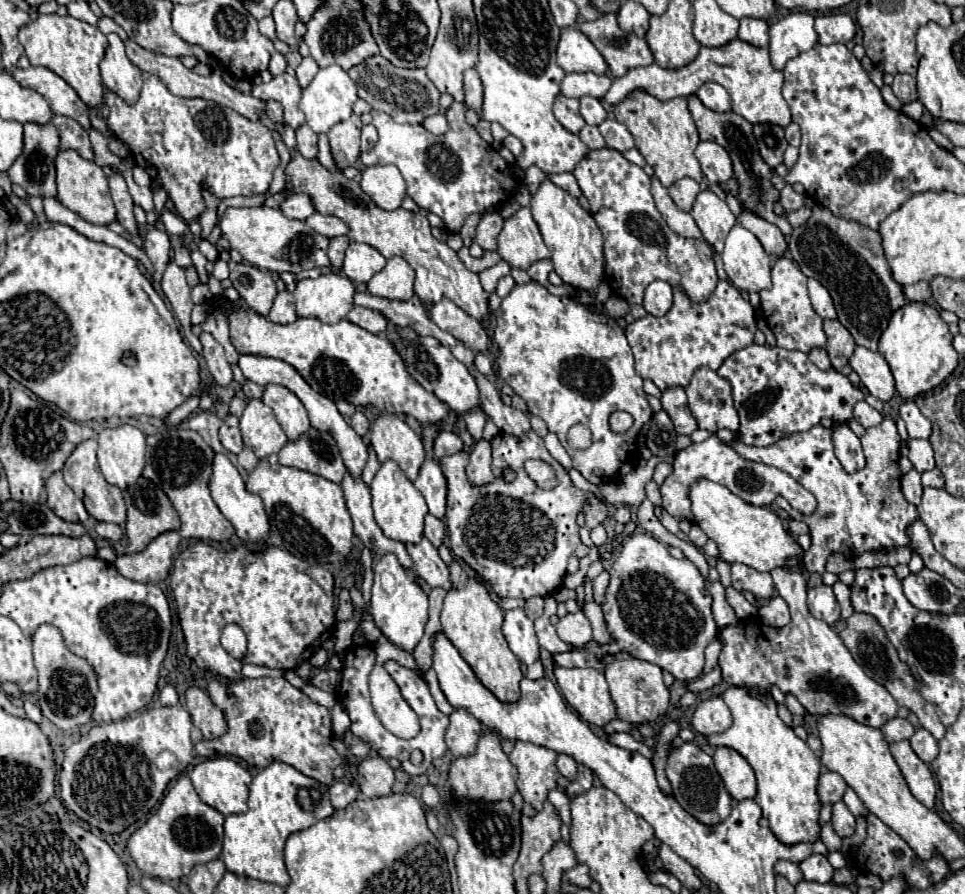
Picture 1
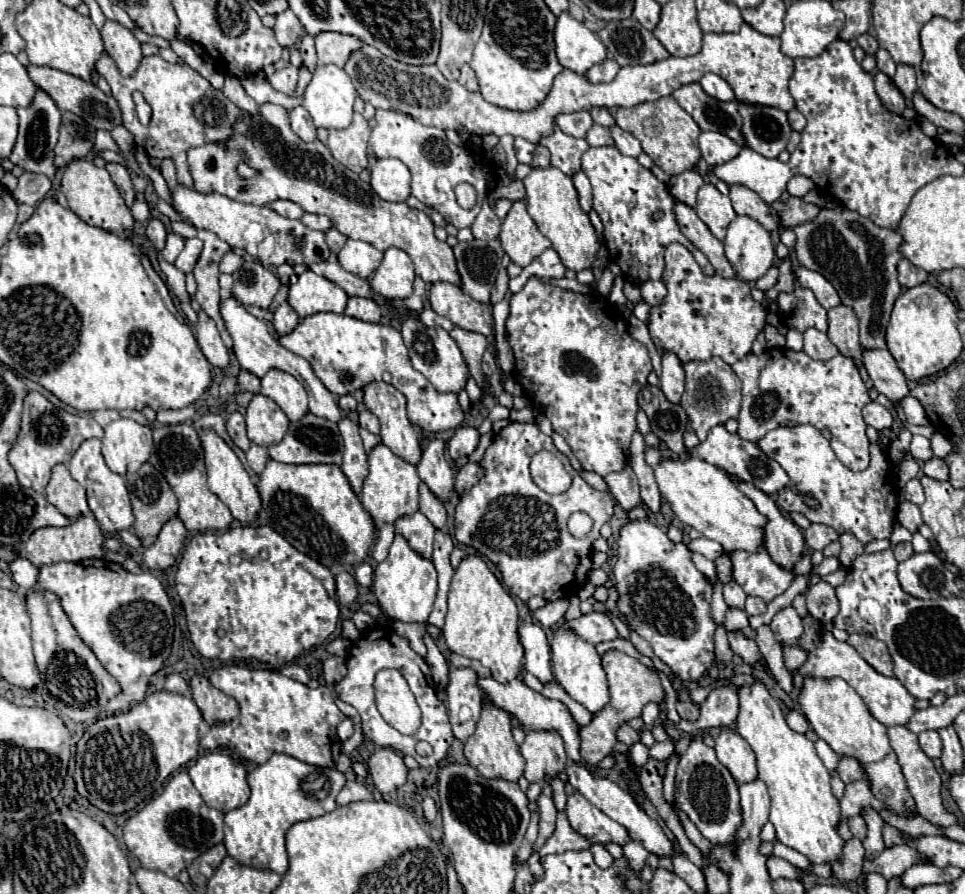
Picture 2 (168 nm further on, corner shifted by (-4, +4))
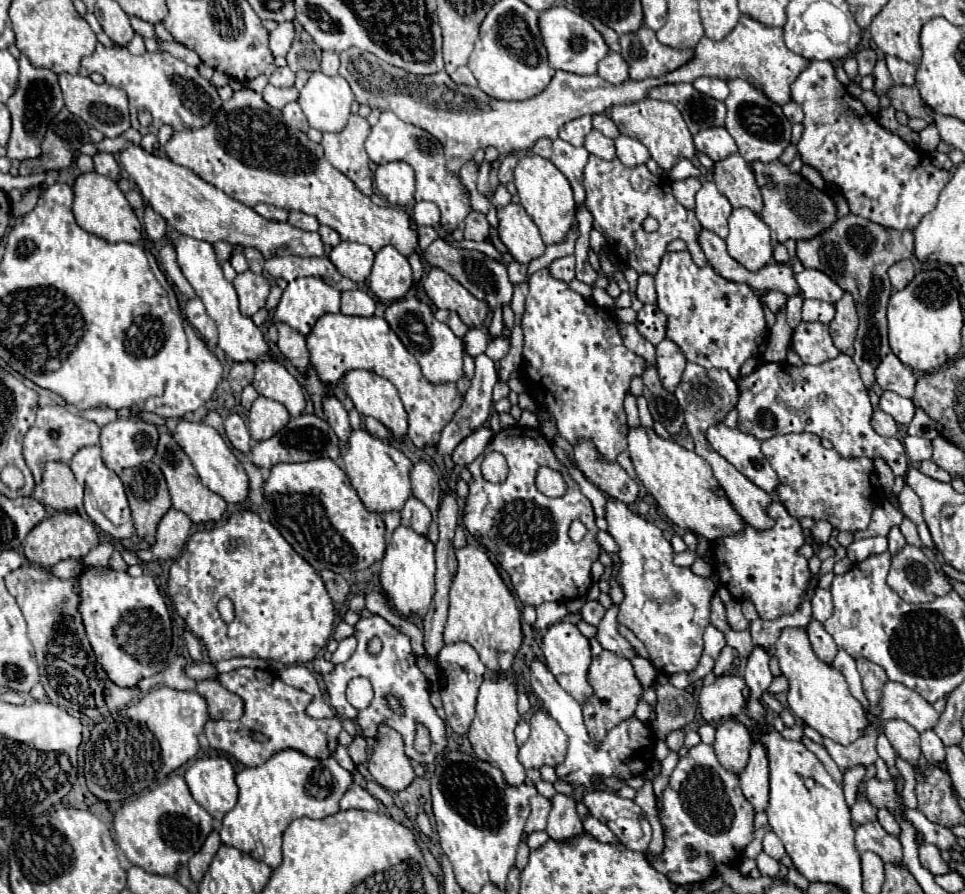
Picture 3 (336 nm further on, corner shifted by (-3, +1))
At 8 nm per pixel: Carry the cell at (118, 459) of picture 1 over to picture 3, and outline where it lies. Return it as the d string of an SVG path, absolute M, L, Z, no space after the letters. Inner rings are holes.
M116 418L100 432L104 464L120 472L152 460L158 444L158 426L136 418Z

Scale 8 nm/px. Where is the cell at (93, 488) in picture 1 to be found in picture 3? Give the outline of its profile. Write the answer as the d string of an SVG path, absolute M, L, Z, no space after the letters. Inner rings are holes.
M90 446L82 448L76 452L76 456L70 462L70 468L75 475L76 480L84 486L84 508L90 520L108 536L116 540L126 540L134 534L134 524L130 516L130 506L126 500L126 492L122 486L122 480L118 478L116 472L106 468L100 456L100 446Z

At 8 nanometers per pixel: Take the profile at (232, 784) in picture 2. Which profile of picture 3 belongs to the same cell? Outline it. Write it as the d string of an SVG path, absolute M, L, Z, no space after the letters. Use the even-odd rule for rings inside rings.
M200 758L196 760L184 774L186 778L186 784L192 792L192 798L218 822L222 822L224 814L230 812L234 806L236 806L236 800L238 800L238 786L234 782L234 768L232 764L226 760L226 758Z

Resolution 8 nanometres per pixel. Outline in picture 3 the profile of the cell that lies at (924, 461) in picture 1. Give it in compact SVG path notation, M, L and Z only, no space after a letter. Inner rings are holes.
M906 436L904 438L904 450L910 458L912 464L918 464L922 460L930 460L932 458L932 444L926 438L920 436Z

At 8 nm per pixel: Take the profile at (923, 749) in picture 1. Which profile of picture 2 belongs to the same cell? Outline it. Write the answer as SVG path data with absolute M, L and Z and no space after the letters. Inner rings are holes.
M923 731L919 733L919 745L925 751L927 757L937 759L941 757L941 739L937 735L937 731Z

